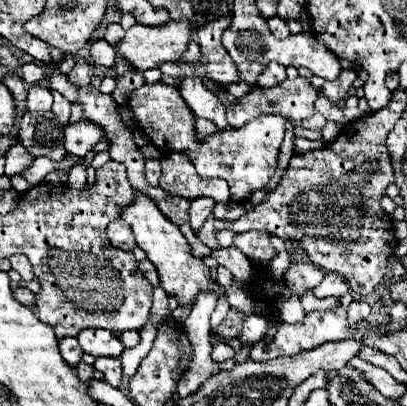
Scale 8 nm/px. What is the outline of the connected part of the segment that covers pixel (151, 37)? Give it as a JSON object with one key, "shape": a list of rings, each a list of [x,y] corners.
{"shape":[[[169,20],[167,24],[161,24],[161,26],[135,24],[133,28],[129,28],[125,32],[125,38],[115,46],[115,50],[121,52],[135,70],[145,72],[145,70],[155,68],[155,66],[159,66],[163,62],[177,62],[177,60],[181,60],[181,56],[187,50],[187,44],[191,42],[193,30],[195,30],[195,24],[191,24],[191,20],[179,20],[179,22]]]}

